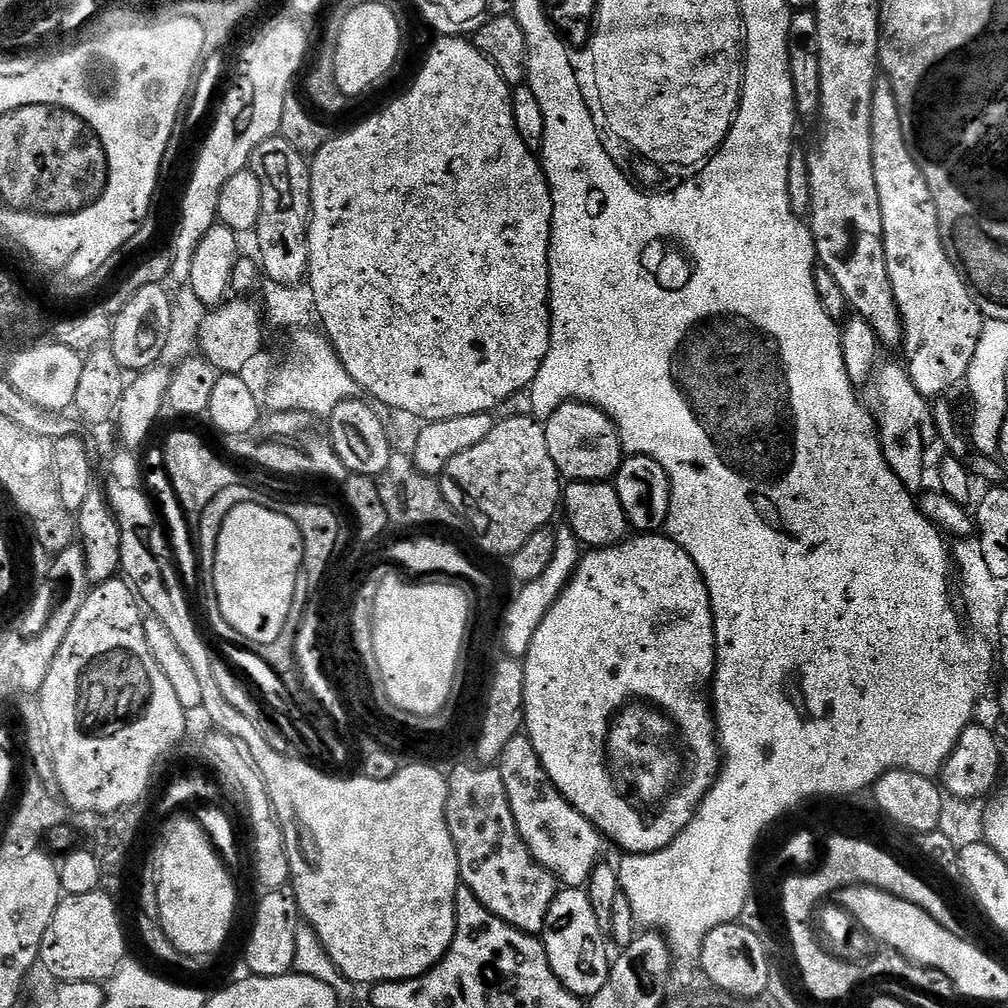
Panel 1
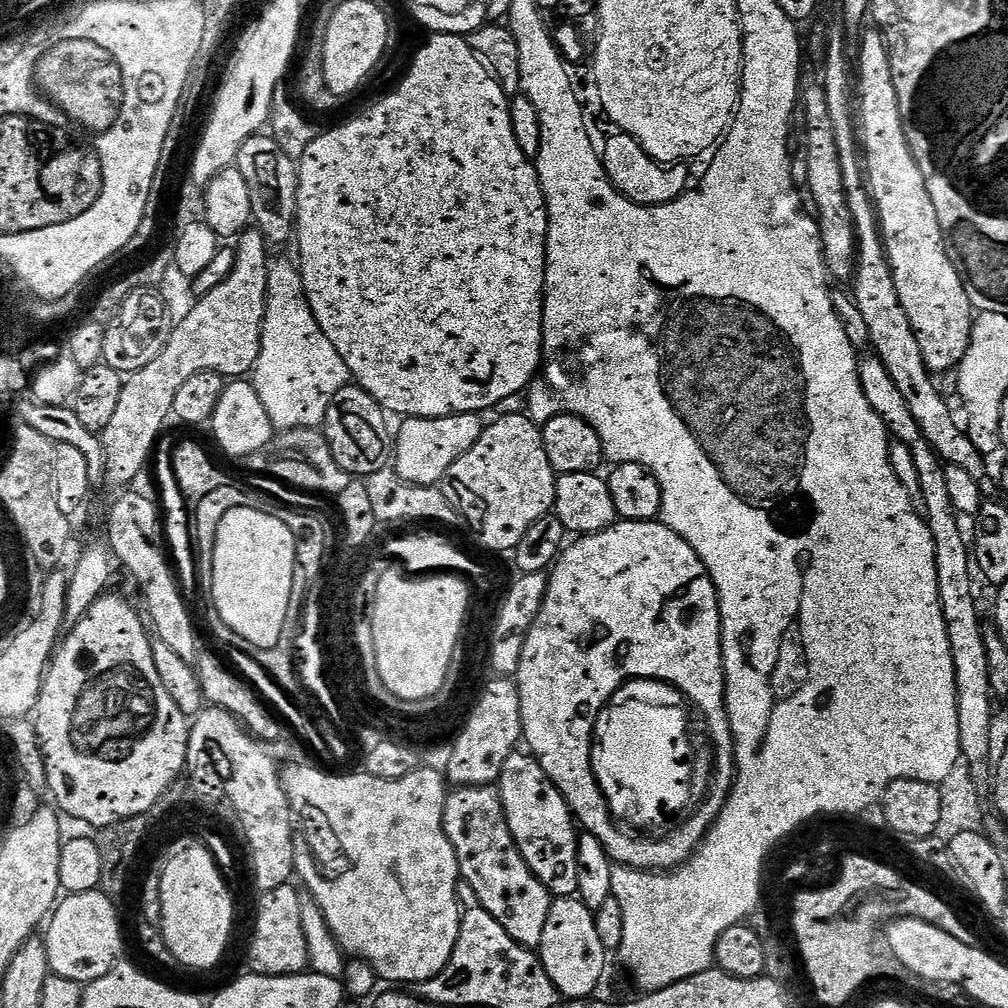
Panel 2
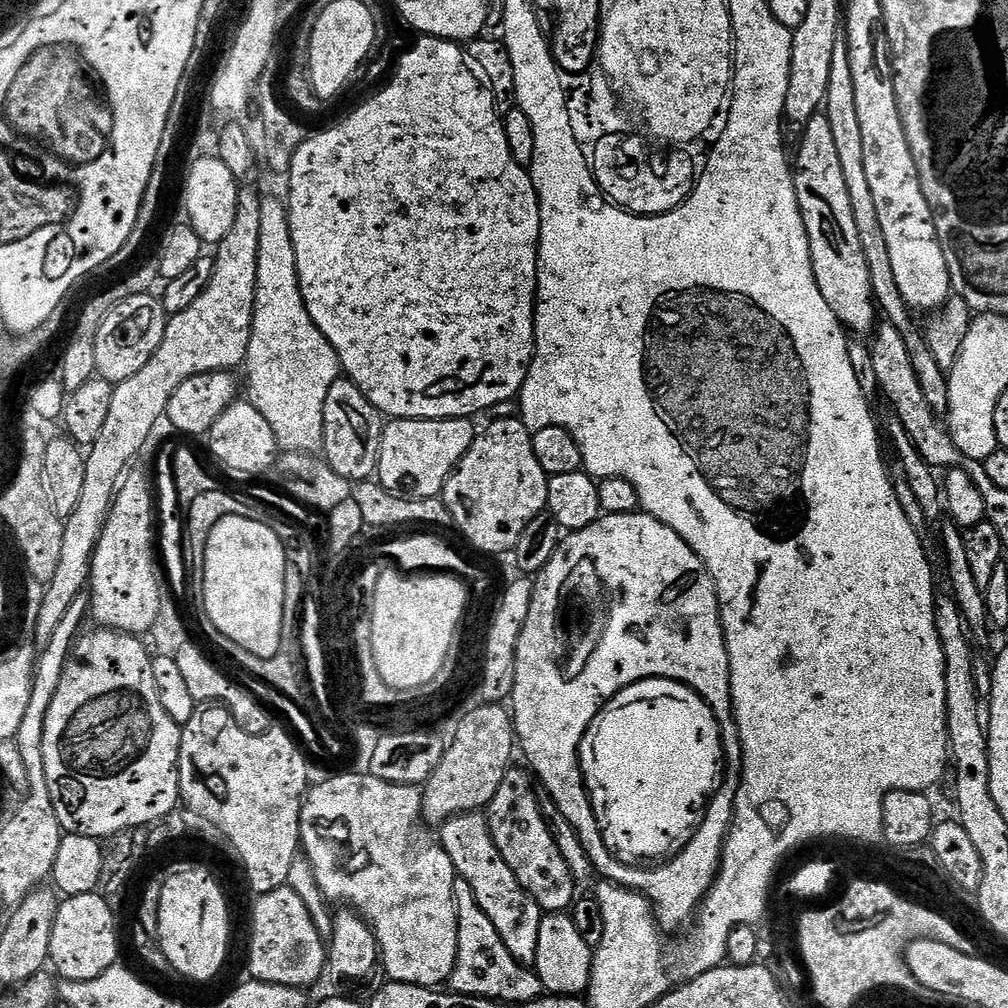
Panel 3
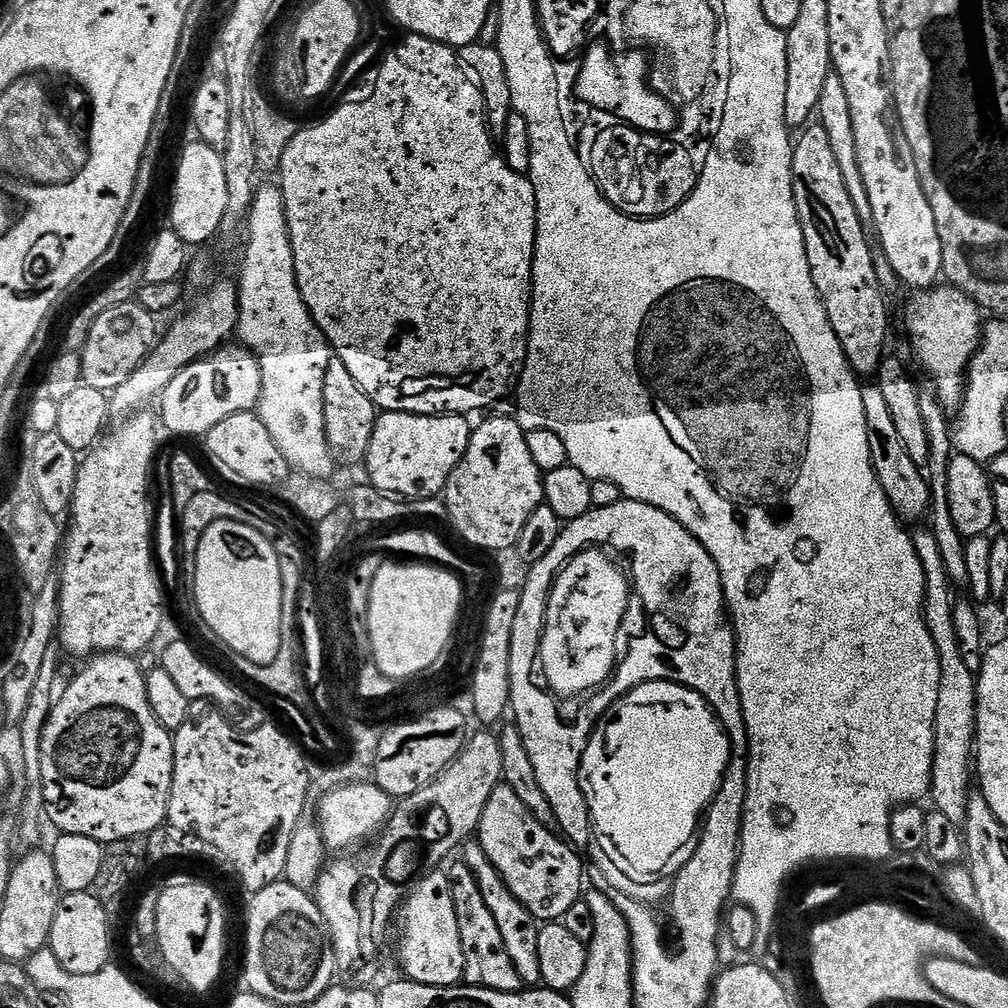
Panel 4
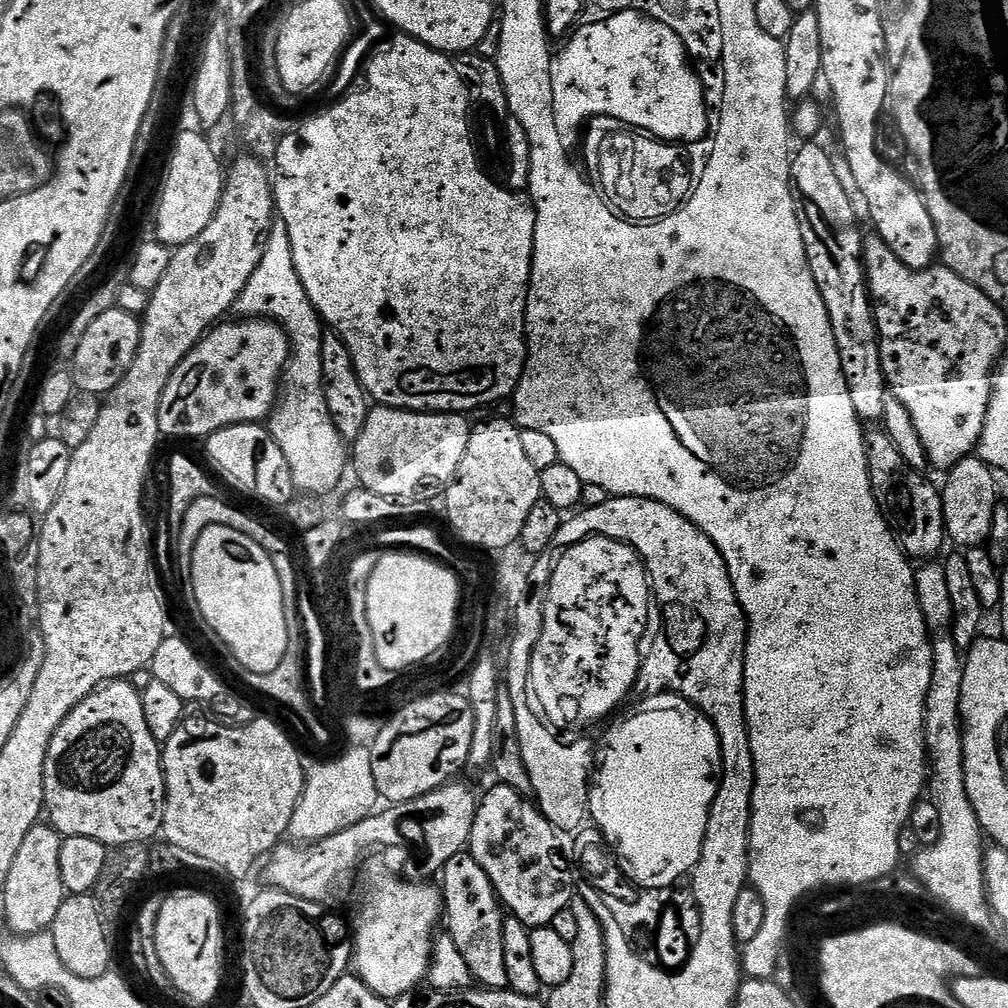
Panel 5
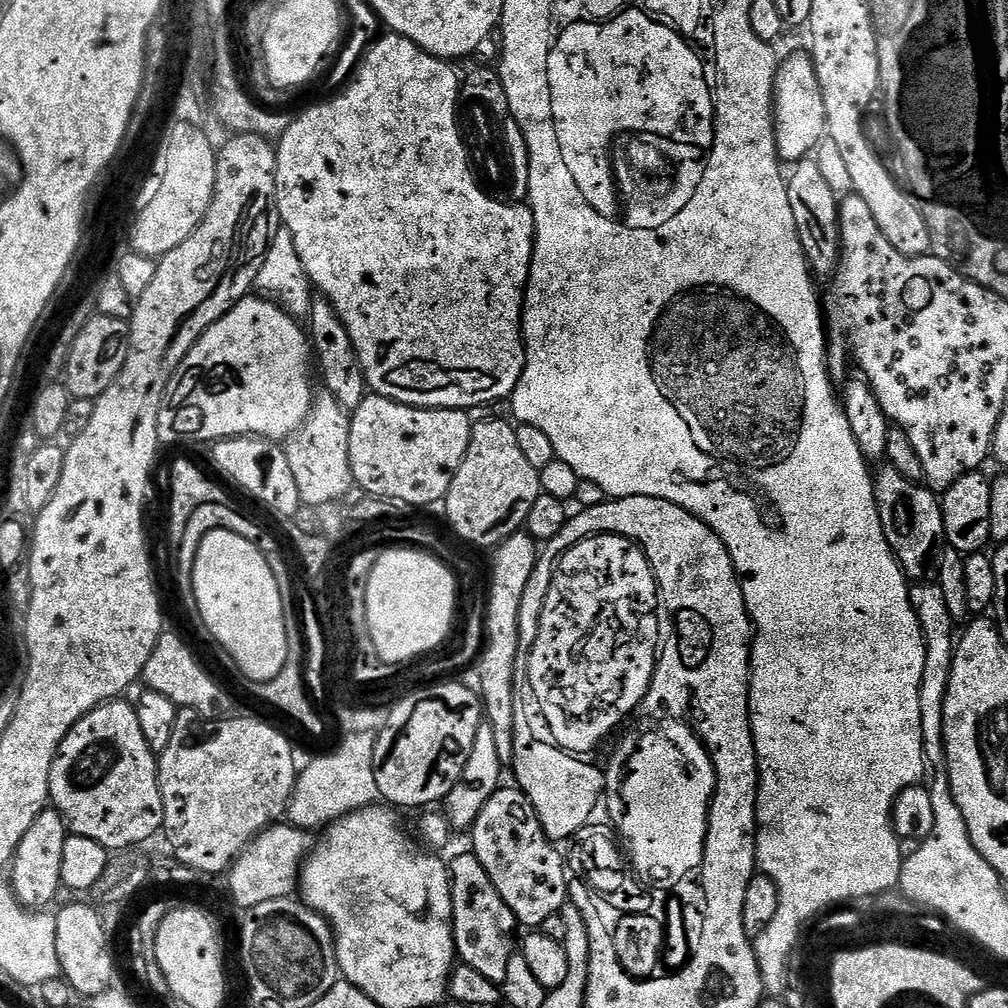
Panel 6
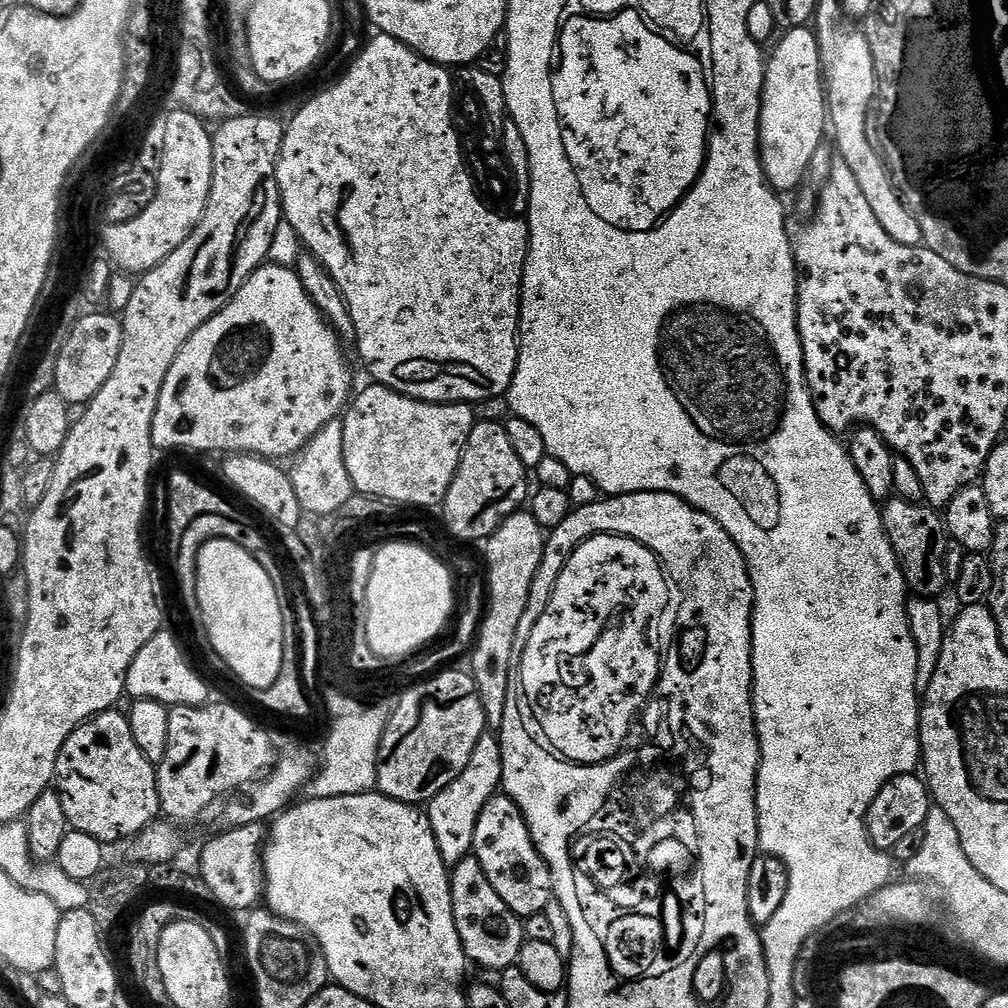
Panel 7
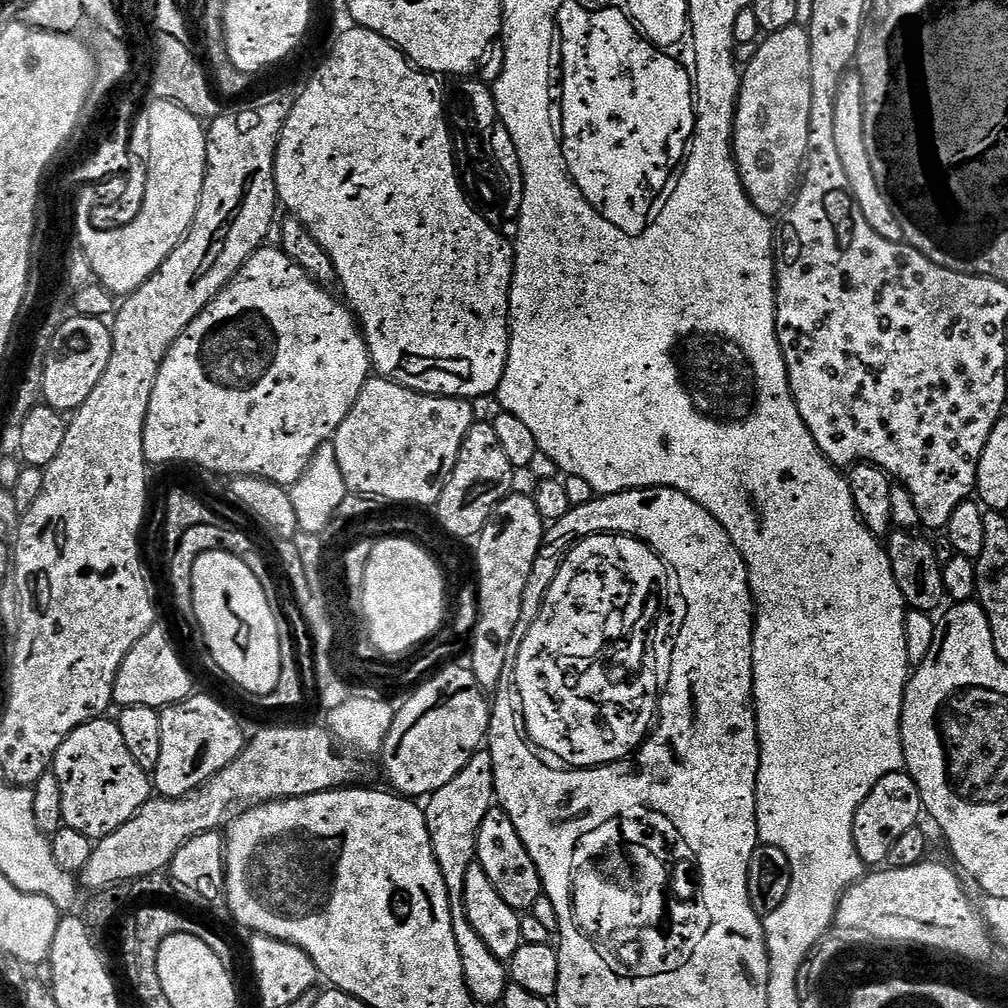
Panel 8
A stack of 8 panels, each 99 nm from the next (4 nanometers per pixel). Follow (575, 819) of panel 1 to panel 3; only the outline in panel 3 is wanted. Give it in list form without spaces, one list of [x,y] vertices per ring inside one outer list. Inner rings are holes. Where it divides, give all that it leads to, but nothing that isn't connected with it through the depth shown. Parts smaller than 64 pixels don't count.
[[[509,767],[502,786],[498,786],[498,794],[494,794],[486,809],[494,844],[510,870],[514,870],[518,882],[522,882],[526,894],[538,902],[545,914],[567,913],[578,896],[576,879],[570,874],[570,866],[566,866],[566,858],[562,858],[562,850],[558,850],[558,842],[554,842],[548,821],[540,812],[540,797],[537,789],[532,789],[533,773],[516,767]]]

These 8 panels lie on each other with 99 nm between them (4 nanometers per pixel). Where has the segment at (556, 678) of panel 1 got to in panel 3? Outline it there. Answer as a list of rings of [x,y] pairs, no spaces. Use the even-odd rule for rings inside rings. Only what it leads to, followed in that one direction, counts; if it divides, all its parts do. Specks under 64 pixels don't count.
[[[637,510],[630,514],[604,514],[600,519],[596,520],[590,526],[586,526],[577,532],[567,533],[561,539],[558,550],[554,554],[554,558],[548,563],[548,572],[564,572],[566,578],[566,586],[562,586],[562,597],[572,599],[576,603],[576,608],[580,611],[580,624],[584,627],[584,636],[588,640],[596,640],[596,649],[593,650],[592,656],[588,656],[584,660],[584,665],[577,670],[576,673],[571,673],[568,676],[568,681],[564,684],[514,684],[514,690],[510,697],[510,711],[512,713],[512,722],[514,725],[514,736],[518,741],[518,748],[524,751],[524,756],[528,759],[527,767],[534,773],[535,779],[540,780],[543,791],[549,792],[552,796],[552,801],[558,806],[558,810],[570,822],[570,826],[574,826],[574,830],[578,830],[578,838],[582,838],[582,842],[590,850],[598,850],[604,848],[604,839],[602,838],[602,830],[598,826],[598,818],[592,809],[592,803],[588,797],[588,791],[584,785],[584,775],[580,769],[580,743],[586,734],[586,730],[590,726],[590,722],[594,722],[594,718],[600,712],[608,701],[618,695],[621,690],[628,688],[631,684],[636,684],[639,680],[677,680],[680,684],[685,684],[687,688],[692,688],[698,695],[703,698],[710,706],[710,710],[714,714],[714,718],[720,727],[720,737],[724,743],[724,758],[726,767],[722,772],[722,779],[716,789],[716,793],[712,795],[711,802],[708,803],[708,810],[704,814],[704,819],[700,825],[696,827],[694,838],[684,847],[683,852],[679,852],[663,862],[657,863],[656,876],[628,876],[630,872],[629,865],[619,862],[608,862],[612,864],[599,865],[598,872],[605,880],[612,880],[615,884],[621,884],[623,888],[630,888],[637,892],[643,892],[648,897],[649,901],[654,905],[656,923],[661,929],[669,930],[668,928],[680,928],[684,923],[691,921],[697,915],[698,909],[704,902],[704,897],[708,891],[712,889],[716,883],[716,876],[720,872],[720,860],[724,857],[724,841],[728,838],[728,830],[732,827],[732,814],[736,810],[736,795],[740,789],[740,774],[744,766],[744,752],[740,748],[740,731],[736,729],[736,713],[732,710],[732,687],[730,686],[730,658],[728,657],[728,647],[724,641],[724,623],[720,621],[720,599],[716,597],[716,584],[712,581],[712,576],[708,572],[708,567],[704,564],[702,558],[698,558],[698,554],[694,554],[694,550],[690,547],[674,531],[670,526],[666,526],[658,518],[649,516],[643,510]]]

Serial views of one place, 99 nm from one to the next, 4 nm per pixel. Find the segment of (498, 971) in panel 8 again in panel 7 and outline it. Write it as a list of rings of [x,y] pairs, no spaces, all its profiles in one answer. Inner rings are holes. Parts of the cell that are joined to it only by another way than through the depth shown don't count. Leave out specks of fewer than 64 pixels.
[[[486,734],[478,738],[478,746],[474,746],[474,754],[470,754],[470,762],[466,762],[466,770],[429,800],[426,805],[426,815],[430,822],[430,830],[434,830],[434,842],[438,842],[438,854],[442,854],[442,862],[455,866],[462,858],[472,855],[474,842],[474,826],[478,826],[478,814],[482,814],[482,806],[497,795],[501,787],[502,752],[500,741],[495,735]]]

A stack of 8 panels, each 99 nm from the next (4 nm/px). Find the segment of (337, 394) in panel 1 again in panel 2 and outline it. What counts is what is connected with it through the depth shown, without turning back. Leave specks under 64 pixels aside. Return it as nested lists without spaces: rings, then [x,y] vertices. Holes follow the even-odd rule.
[[[273,259],[268,266],[268,297],[266,298],[266,314],[262,322],[262,342],[256,366],[250,373],[250,383],[256,388],[258,398],[262,398],[262,406],[266,406],[266,414],[270,414],[273,429],[289,432],[299,428],[319,429],[326,418],[326,410],[330,410],[330,402],[334,402],[334,394],[338,390],[349,387],[350,373],[342,354],[334,350],[334,342],[326,338],[322,326],[314,318],[304,293],[304,283],[300,277],[300,269],[288,260]]]

